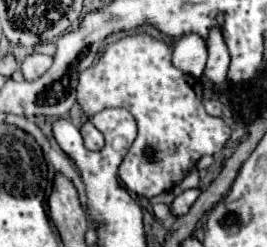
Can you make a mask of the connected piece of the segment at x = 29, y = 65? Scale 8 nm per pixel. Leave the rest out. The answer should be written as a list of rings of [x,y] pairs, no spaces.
[[[30,54],[22,64],[22,74],[26,80],[40,78],[52,66],[52,56],[46,54]]]

